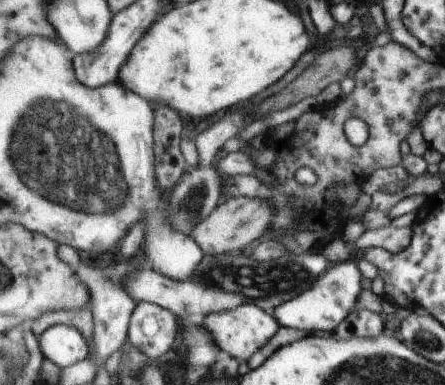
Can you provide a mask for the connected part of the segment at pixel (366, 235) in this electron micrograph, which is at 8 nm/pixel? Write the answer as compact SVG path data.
M386 226L365 230L354 242L344 242L344 244L352 244L363 251L368 247L379 247L390 253L398 253L408 246L411 236L410 226L400 228Z

